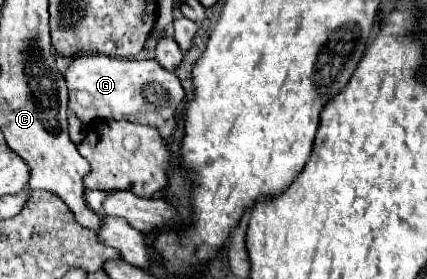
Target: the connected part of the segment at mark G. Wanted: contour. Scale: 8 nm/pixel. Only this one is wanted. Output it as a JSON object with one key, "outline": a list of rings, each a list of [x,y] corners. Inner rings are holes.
{"outline":[[[80,56],[66,70],[66,84],[70,92],[70,108],[82,120],[82,124],[92,122],[94,116],[106,120],[128,120],[134,124],[154,126],[160,130],[162,138],[170,138],[176,128],[176,114],[180,104],[186,100],[186,92],[174,72],[162,68],[156,60],[126,60],[110,56]],[[150,84],[160,84],[164,96],[158,102],[148,102],[144,88]]]}

